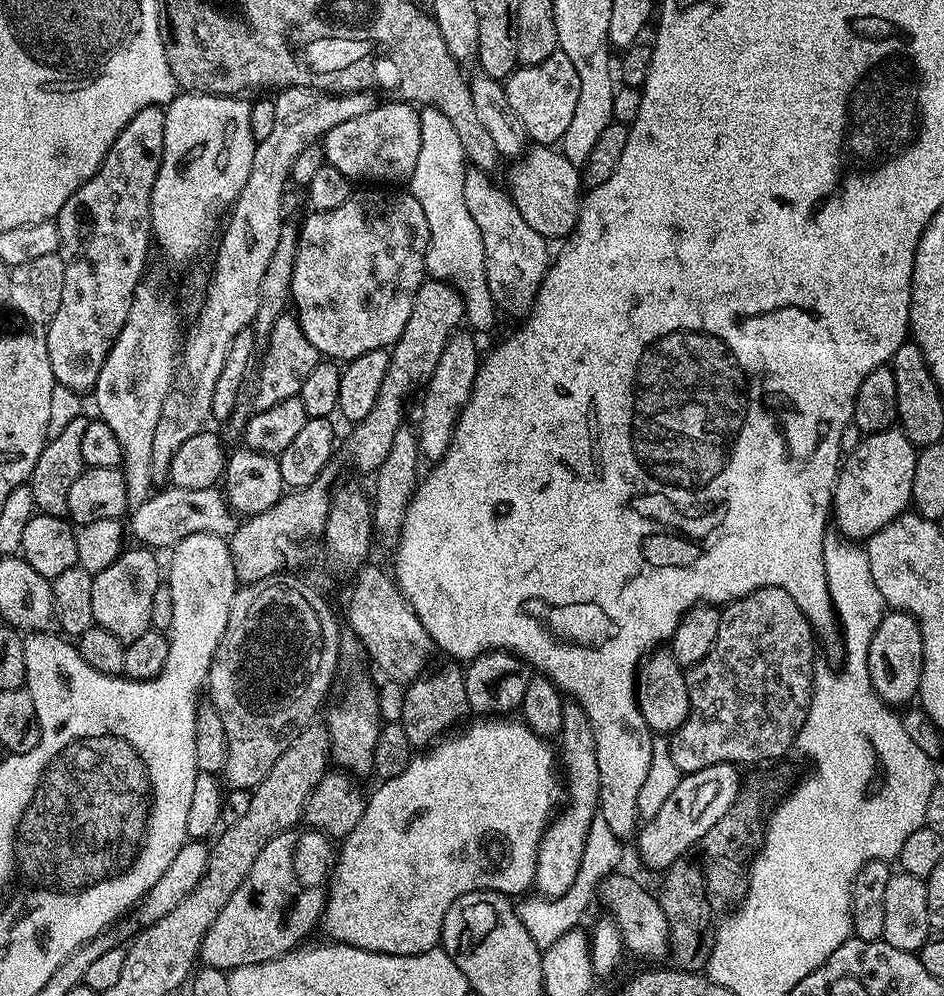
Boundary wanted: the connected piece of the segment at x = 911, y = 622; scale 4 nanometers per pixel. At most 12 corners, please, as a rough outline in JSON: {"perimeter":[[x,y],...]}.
{"perimeter":[[885,611],[868,651],[889,706],[917,699],[924,639],[910,614]]}

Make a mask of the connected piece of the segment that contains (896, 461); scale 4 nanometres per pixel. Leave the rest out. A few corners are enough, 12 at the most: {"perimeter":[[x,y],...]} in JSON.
{"perimeter":[[865,435],[832,491],[839,535],[864,542],[912,504],[918,450]]}

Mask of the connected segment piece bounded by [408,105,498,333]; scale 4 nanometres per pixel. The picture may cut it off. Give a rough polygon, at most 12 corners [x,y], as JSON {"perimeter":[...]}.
{"perimeter":[[425,105],[408,188],[420,202],[431,279],[460,290],[469,329],[498,307],[478,226],[460,200],[453,122]]}

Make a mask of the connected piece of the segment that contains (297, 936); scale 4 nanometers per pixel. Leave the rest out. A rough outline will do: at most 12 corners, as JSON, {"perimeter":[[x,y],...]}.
{"perimeter":[[278,834],[200,947],[231,970],[317,931],[334,844]]}

